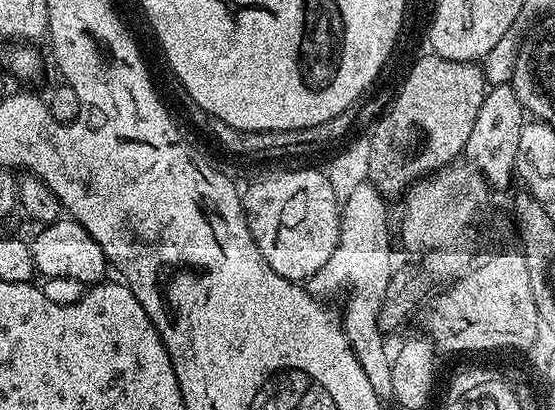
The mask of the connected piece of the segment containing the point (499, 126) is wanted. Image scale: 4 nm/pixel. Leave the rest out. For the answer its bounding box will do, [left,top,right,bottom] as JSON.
[464,83,527,189]

